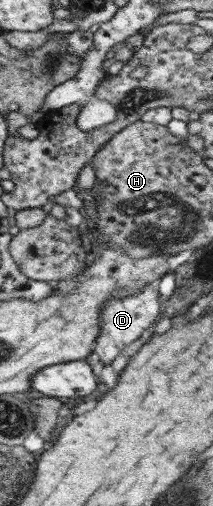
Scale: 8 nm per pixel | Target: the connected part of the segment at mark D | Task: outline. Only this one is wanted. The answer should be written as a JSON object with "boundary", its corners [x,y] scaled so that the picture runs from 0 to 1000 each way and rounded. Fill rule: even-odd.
{"boundary":[[[685,561],[657,575],[587,583],[577,589],[531,589],[493,595],[469,605],[460,621],[460,658],[441,672],[432,696],[451,696],[465,713],[488,721],[516,721],[516,715],[549,706],[559,696],[606,684],[615,676],[634,676],[746,625],[756,617],[756,593],[737,579],[732,561]]]}

